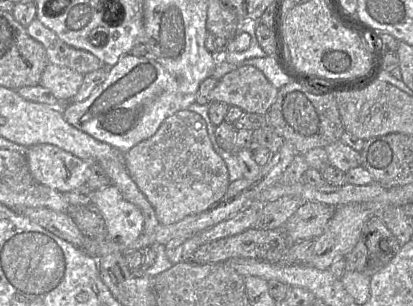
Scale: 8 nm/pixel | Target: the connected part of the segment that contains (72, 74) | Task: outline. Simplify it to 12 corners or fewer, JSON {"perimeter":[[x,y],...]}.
{"perimeter":[[49,63],[40,85],[71,101],[84,75]]}

